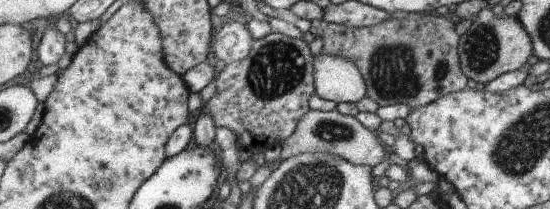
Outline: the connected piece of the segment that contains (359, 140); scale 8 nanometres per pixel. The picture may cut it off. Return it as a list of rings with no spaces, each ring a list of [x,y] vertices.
[[[310,110],[306,113],[298,122],[293,135],[283,144],[281,158],[286,159],[301,153],[320,152],[335,153],[354,164],[369,165],[378,171],[384,167],[381,164],[386,161],[384,143],[378,141],[378,137],[370,129],[366,129],[355,116],[342,115],[337,110]]]

